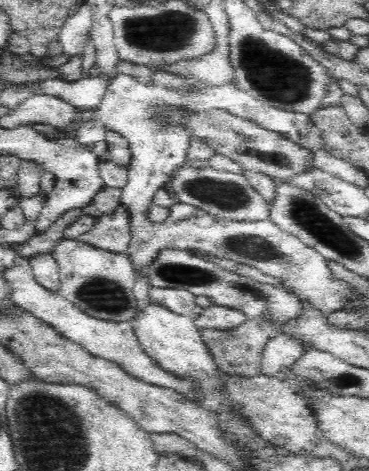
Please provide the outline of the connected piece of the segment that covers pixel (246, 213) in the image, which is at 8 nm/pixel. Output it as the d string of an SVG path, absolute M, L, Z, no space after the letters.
M187 165L177 170L170 181L181 203L196 206L214 217L233 222L263 222L270 218L270 204L249 185L243 174L222 172L209 167L195 170Z

